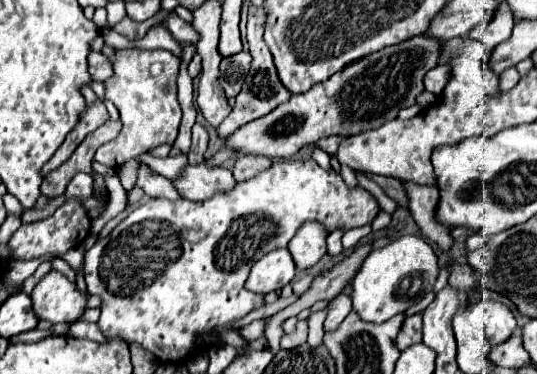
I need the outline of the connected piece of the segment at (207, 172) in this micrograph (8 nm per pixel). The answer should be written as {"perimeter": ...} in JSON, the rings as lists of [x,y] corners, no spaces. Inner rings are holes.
{"perimeter":[[[207,163],[187,165],[183,173],[173,179],[173,187],[189,201],[205,201],[217,193],[225,193],[235,187],[235,179],[225,167],[211,167]]]}

